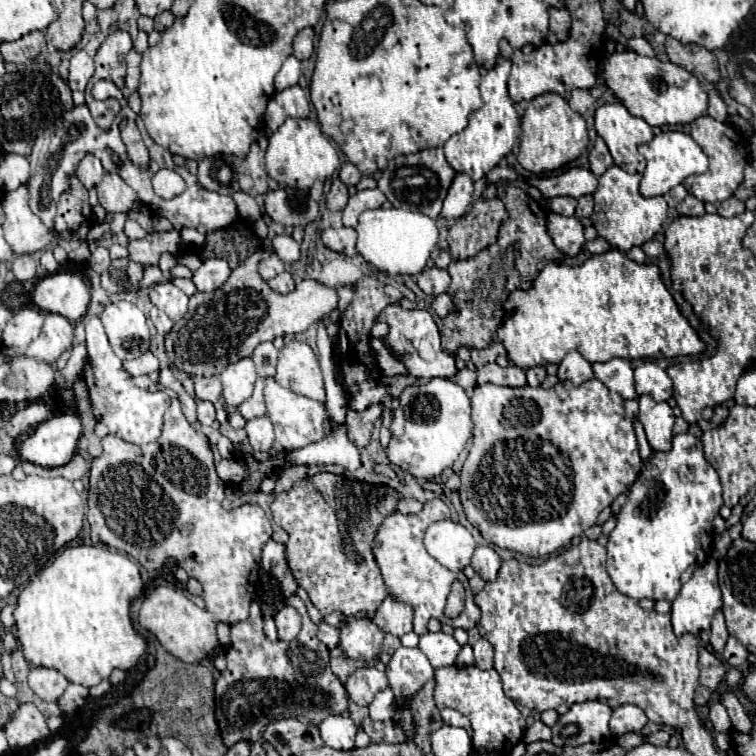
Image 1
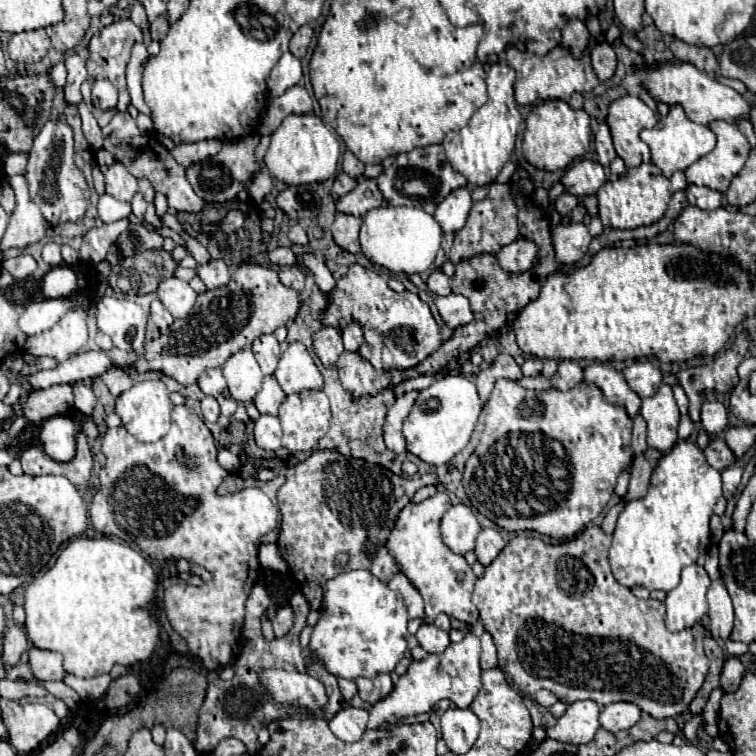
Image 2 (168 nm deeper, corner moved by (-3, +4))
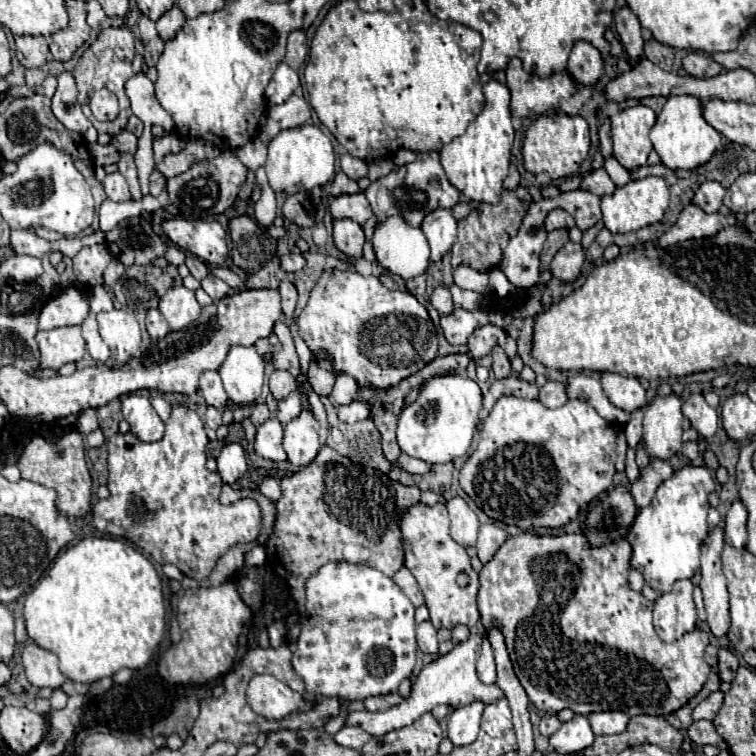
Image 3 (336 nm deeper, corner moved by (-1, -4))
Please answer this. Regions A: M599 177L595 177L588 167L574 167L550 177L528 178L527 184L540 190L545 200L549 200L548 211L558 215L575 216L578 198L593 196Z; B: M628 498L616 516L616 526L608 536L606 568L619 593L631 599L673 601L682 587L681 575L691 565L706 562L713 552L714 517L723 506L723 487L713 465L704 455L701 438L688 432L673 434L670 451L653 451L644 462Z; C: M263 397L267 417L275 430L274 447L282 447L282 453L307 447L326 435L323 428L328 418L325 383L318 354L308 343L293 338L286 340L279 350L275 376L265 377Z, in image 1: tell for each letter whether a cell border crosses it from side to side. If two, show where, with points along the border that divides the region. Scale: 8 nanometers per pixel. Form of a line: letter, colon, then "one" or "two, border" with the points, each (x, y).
A: two, border (548, 199), (559, 195), (573, 196), (577, 199)
B: one
C: two, border (274, 376), (273, 378), (285, 387), (324, 404)

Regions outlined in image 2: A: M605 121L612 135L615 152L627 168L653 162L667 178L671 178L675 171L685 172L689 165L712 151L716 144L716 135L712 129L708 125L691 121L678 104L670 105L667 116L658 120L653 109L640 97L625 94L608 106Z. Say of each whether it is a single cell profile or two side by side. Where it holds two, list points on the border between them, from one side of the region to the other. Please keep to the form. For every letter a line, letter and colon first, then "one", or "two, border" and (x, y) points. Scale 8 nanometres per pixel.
A: two, border (658, 120), (653, 126), (644, 128), (639, 134), (648, 147), (652, 161)

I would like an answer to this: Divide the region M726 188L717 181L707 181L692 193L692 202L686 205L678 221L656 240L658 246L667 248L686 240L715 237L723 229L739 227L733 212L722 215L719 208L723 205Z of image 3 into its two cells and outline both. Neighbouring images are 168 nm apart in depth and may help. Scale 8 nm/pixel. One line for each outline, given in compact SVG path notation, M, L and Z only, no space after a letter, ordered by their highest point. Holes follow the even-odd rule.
M707 181L699 186L698 190L692 193L692 203L698 205L705 213L712 214L719 212L726 195L726 188L717 181Z
M691 202L681 210L678 221L656 240L656 244L667 248L690 239L715 237L727 227L740 225L733 212L731 215L707 214Z

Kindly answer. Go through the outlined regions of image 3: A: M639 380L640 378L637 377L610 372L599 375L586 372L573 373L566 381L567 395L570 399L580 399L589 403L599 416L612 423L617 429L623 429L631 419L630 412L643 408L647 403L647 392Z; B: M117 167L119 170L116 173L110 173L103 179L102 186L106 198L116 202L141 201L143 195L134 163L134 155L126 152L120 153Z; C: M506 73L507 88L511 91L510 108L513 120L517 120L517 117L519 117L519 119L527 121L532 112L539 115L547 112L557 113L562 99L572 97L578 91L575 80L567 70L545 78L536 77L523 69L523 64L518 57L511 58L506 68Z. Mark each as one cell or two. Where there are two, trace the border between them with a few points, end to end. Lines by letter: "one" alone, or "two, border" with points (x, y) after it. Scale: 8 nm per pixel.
A: two, border (599, 375), (600, 384), (606, 396), (614, 404), (629, 412)
B: two, border (118, 170), (127, 182), (132, 199)
C: one

